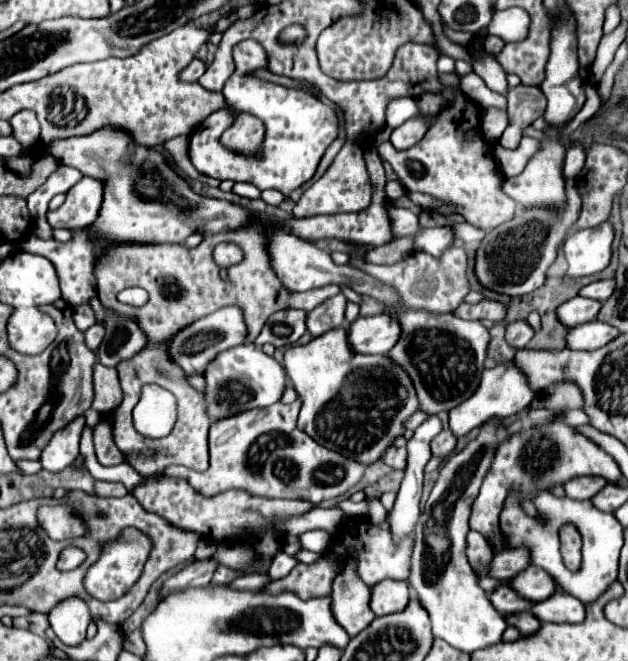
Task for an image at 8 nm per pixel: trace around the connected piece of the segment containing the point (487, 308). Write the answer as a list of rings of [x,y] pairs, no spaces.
[[[486,299],[478,305],[460,305],[456,311],[454,311],[456,317],[460,319],[472,319],[472,321],[480,321],[480,319],[488,319],[492,323],[504,323],[506,321],[506,315],[508,315],[508,305],[502,303],[502,301],[496,301],[496,299]]]

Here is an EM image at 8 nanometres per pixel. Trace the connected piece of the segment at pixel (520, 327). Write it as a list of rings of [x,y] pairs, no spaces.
[[[526,319],[522,321],[512,321],[508,327],[506,327],[506,341],[512,345],[512,347],[518,347],[518,349],[524,349],[526,343],[534,337],[534,329],[528,325]]]

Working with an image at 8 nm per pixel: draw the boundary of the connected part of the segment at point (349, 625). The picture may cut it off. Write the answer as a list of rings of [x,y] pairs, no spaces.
[[[348,559],[332,583],[332,613],[350,637],[368,627],[376,615],[370,609],[372,589],[356,577],[356,559]]]

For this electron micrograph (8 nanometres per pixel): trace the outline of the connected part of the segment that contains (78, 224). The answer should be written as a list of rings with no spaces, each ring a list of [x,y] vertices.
[[[82,177],[66,193],[66,201],[56,209],[48,211],[46,219],[50,227],[82,229],[96,221],[102,203],[102,185],[92,177]]]

